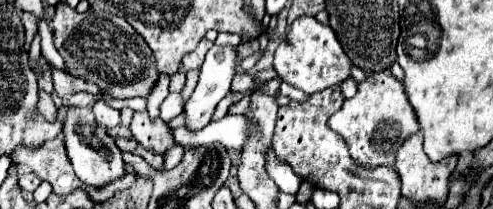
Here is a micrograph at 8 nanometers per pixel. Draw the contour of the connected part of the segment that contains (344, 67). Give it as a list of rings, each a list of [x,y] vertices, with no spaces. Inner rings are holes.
[[[300,16],[292,22],[290,32],[276,48],[274,70],[278,72],[282,82],[300,88],[306,94],[316,94],[324,88],[338,86],[342,80],[346,80],[350,76],[350,60],[328,24],[322,24],[312,16]]]

